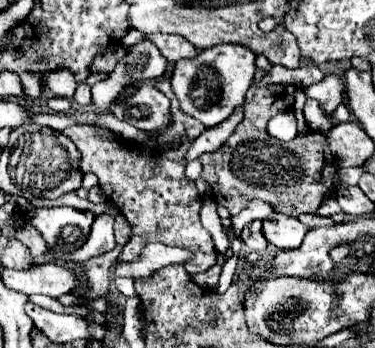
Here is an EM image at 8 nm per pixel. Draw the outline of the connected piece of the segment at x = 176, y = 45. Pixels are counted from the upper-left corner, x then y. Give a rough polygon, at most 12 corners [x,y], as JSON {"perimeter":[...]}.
{"perimeter":[[151,35],[149,39],[171,63],[189,59],[197,49],[177,35]]}

